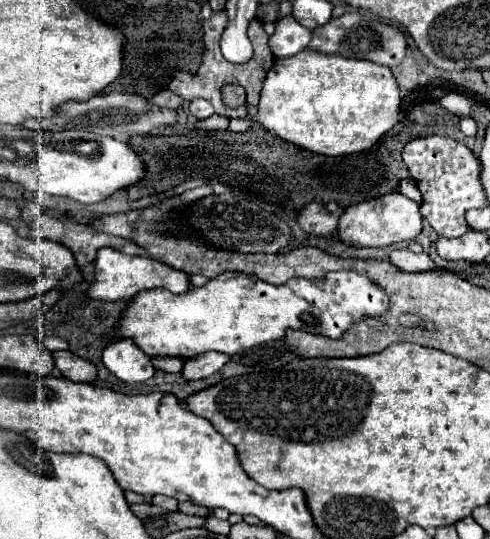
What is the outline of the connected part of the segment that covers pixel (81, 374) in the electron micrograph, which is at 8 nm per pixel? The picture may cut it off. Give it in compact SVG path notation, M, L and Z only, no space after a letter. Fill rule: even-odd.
M56 350L52 352L56 368L62 372L62 376L74 380L74 382L92 382L96 378L96 368L88 360L78 358L76 354L68 350Z

